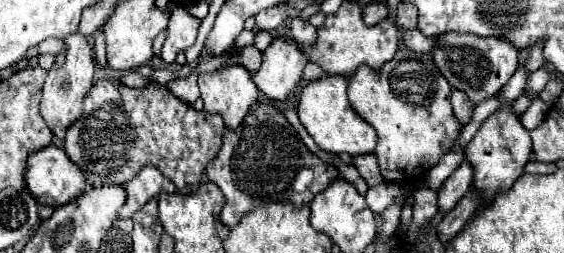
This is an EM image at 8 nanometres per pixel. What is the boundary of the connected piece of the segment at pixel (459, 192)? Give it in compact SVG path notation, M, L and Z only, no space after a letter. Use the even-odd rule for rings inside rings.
M463 161L439 189L439 199L437 199L439 211L449 213L457 205L457 201L469 193L471 183L473 183L473 167L467 161Z

